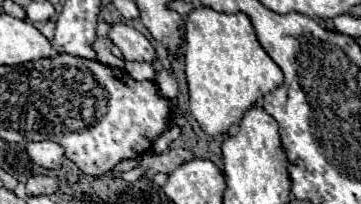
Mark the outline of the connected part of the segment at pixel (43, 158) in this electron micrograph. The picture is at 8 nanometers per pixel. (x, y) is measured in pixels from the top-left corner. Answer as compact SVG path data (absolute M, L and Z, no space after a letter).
M30 142L28 144L28 156L44 166L44 168L60 168L62 160L64 160L64 148L56 142Z

